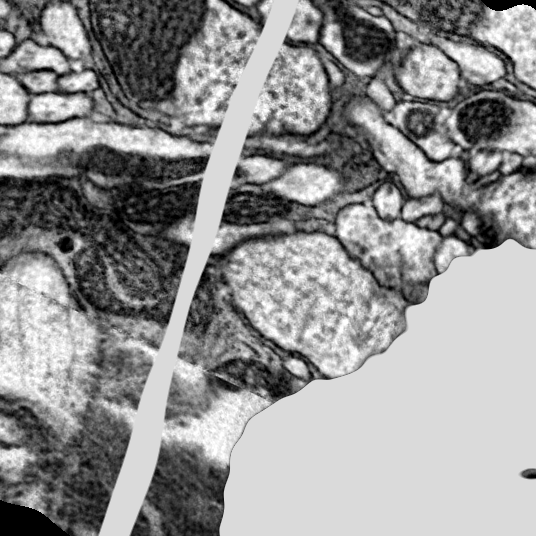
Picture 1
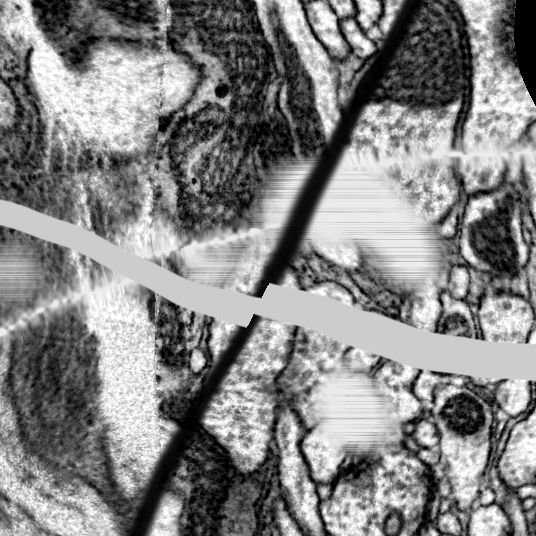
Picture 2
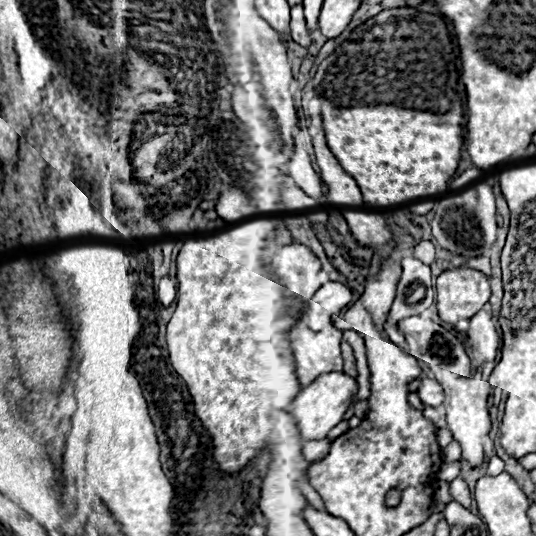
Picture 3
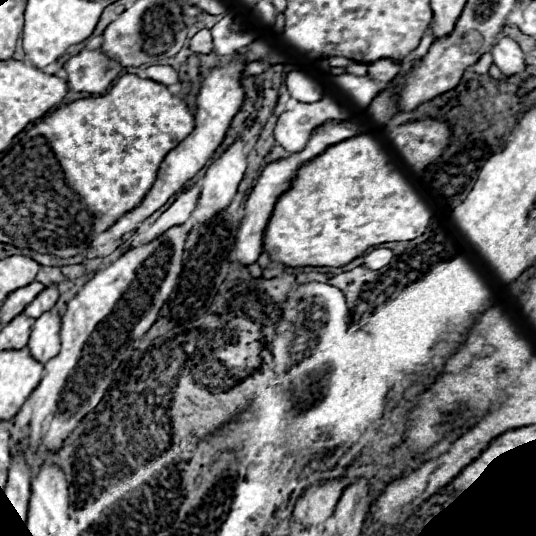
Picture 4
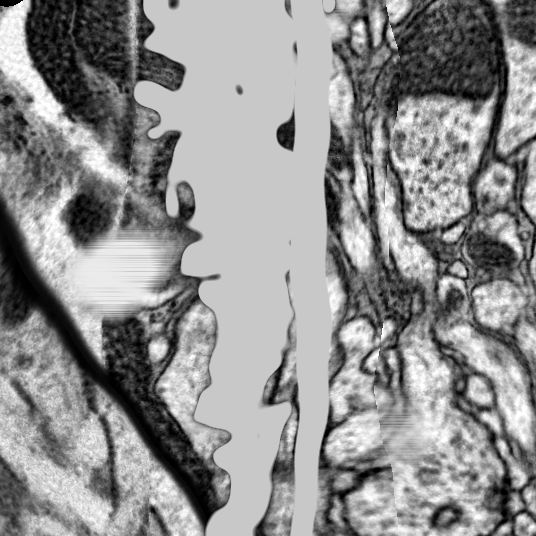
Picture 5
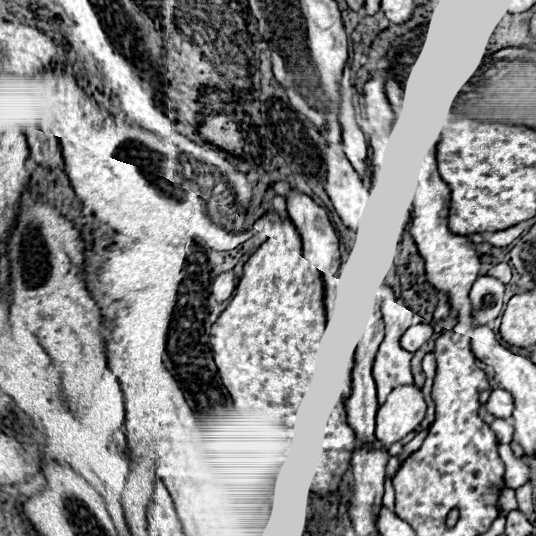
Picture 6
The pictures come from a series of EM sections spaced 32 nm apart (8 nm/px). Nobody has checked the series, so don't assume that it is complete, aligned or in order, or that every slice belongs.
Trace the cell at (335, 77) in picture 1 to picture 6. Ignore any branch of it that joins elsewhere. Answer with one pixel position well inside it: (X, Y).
(501, 239)

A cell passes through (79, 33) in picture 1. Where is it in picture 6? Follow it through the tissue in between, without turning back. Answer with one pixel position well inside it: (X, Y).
(399, 1)

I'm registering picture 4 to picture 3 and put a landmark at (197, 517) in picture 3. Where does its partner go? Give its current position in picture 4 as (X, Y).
(498, 124)

